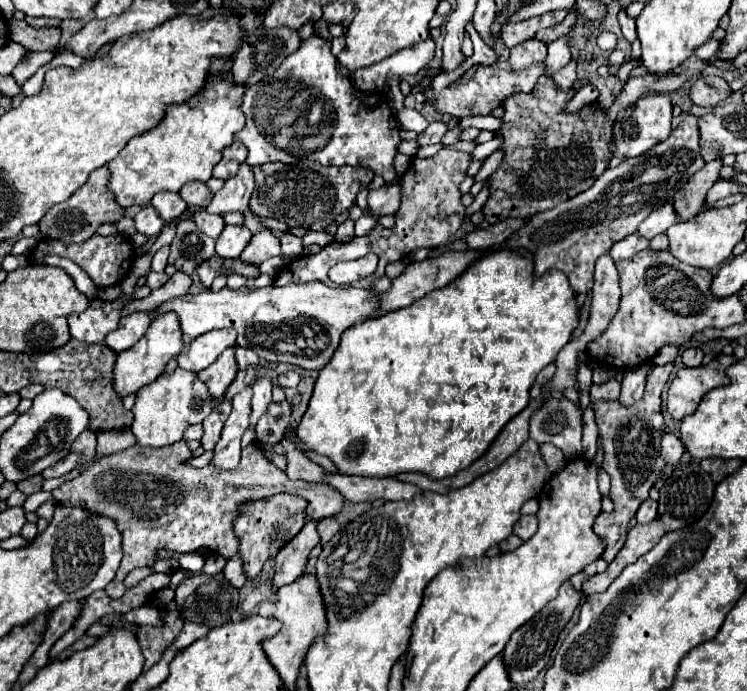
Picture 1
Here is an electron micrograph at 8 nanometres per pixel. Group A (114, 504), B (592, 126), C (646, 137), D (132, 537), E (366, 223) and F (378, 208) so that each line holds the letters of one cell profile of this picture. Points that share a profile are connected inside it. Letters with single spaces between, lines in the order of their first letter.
A D
B
C
E
F

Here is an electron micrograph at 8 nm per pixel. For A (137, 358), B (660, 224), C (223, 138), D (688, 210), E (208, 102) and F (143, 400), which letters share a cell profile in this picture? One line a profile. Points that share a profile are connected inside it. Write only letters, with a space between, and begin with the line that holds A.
A
B
C E
D
F

